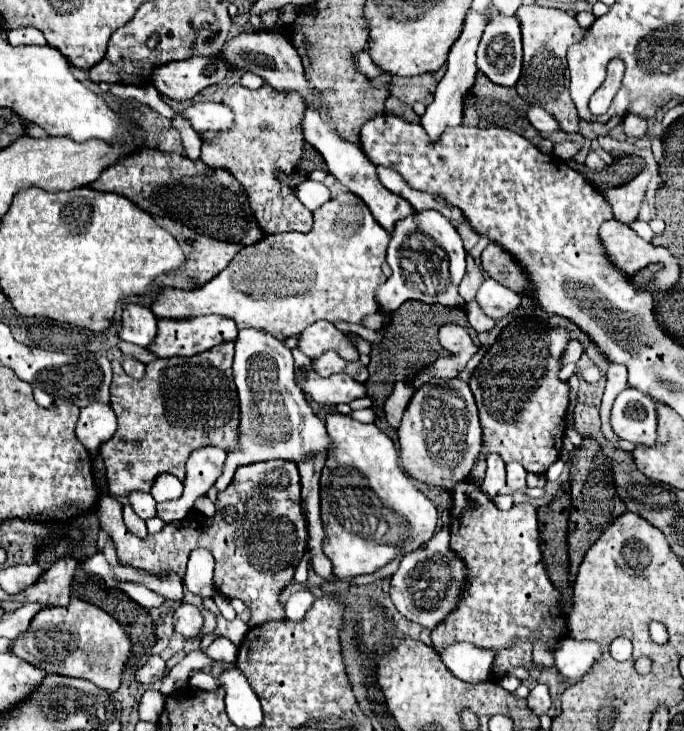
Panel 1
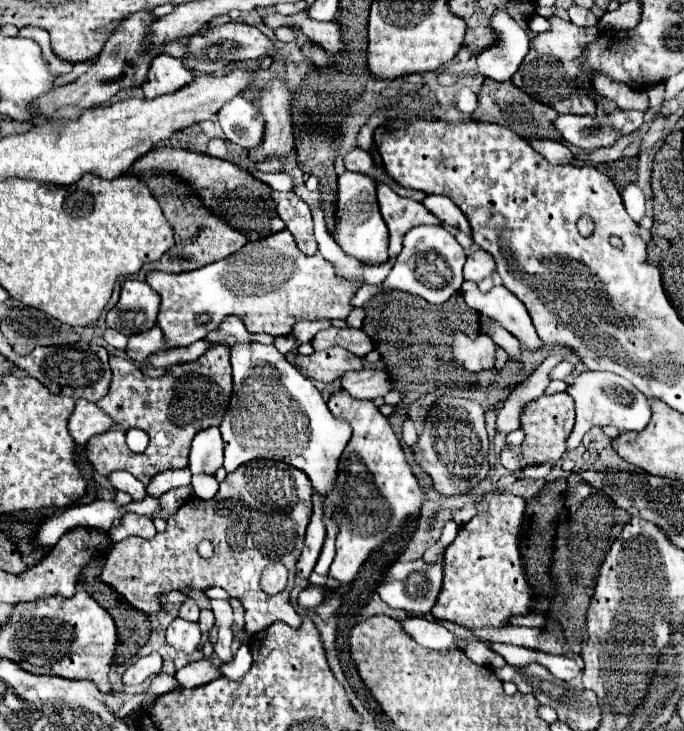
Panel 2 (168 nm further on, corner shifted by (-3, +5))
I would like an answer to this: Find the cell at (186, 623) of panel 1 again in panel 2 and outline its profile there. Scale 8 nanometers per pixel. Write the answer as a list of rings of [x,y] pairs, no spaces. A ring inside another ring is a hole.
[[[175,619],[169,627],[167,627],[167,643],[171,647],[175,647],[177,651],[183,651],[187,655],[191,655],[201,641],[201,631],[197,627],[197,623],[187,623],[185,619]]]

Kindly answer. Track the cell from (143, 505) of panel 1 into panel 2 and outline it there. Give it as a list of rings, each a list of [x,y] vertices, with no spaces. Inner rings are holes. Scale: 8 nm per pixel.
[[[113,471],[107,475],[109,483],[117,489],[117,491],[125,491],[133,497],[133,501],[141,501],[143,497],[147,497],[145,493],[145,485],[139,483],[131,473],[127,471]]]

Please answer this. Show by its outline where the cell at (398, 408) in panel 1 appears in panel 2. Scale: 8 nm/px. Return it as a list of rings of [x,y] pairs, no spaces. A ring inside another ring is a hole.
[[[406,417],[402,427],[402,440],[410,447],[417,443],[418,434],[413,421]]]

